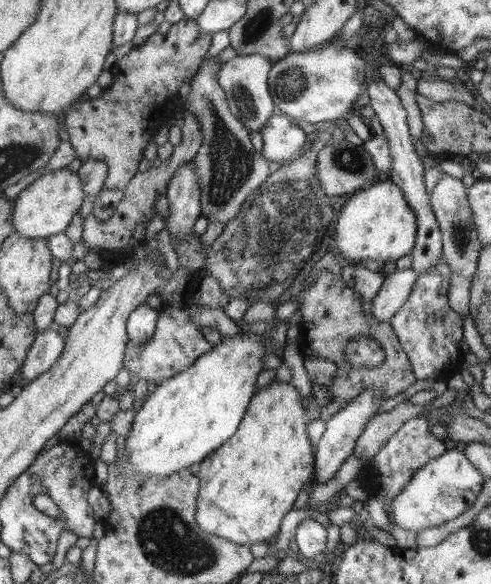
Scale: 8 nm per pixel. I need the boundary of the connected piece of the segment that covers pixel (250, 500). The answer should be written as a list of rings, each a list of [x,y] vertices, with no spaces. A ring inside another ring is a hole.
[[[272,382],[257,390],[250,400],[237,432],[219,450],[203,458],[196,475],[200,481],[195,522],[211,536],[226,538],[248,547],[256,542],[273,542],[280,532],[281,521],[293,509],[303,488],[308,488],[314,476],[314,446],[307,436],[307,419],[302,396],[291,383]]]

